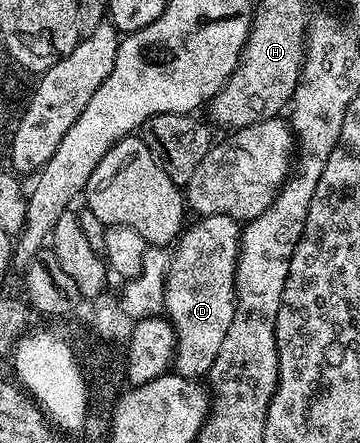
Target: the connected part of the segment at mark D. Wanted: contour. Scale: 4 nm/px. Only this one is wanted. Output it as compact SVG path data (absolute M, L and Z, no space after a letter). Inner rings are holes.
M229 216L200 217L195 221L199 222L192 226L190 223L174 247L167 287L163 289L163 308L175 328L174 373L199 380L210 375L213 360L217 360L217 352L225 344L225 332L233 324L241 226Z

